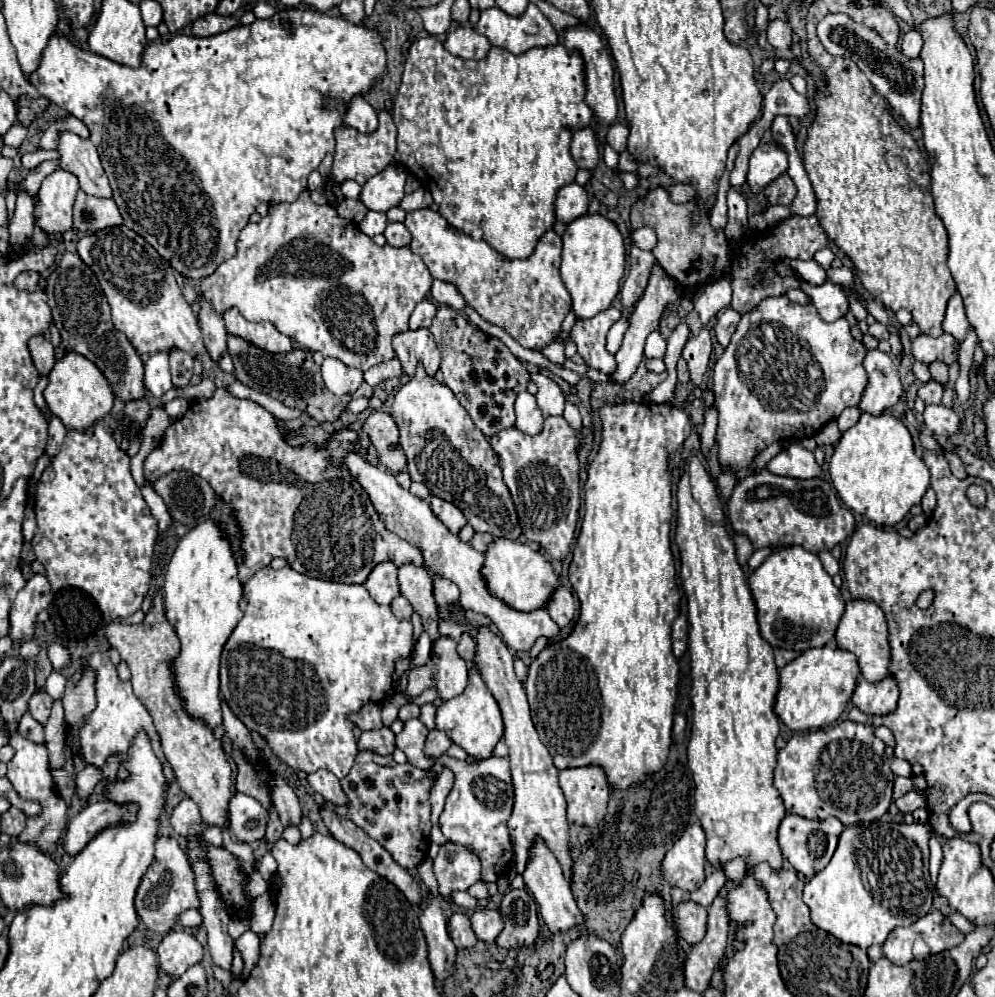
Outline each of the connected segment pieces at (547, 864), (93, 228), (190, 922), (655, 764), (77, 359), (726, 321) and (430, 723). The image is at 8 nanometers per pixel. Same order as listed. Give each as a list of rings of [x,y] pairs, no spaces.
[[[538,842],[534,846],[534,850],[530,850],[530,854],[532,854],[530,866],[526,866],[526,874],[522,874],[522,878],[524,878],[526,888],[532,892],[534,900],[540,908],[540,914],[542,914],[546,928],[554,934],[568,932],[572,928],[580,928],[584,924],[584,914],[580,912],[580,908],[574,902],[572,890],[570,890],[568,882],[562,878],[562,868],[558,866],[558,860],[554,858],[554,854],[550,854],[546,844],[542,844],[542,842]]]
[[[78,190],[74,202],[74,228],[78,232],[98,232],[122,224],[122,216],[112,198],[94,198]]]
[[[186,910],[178,918],[178,928],[200,928],[202,926],[202,916],[198,910]]]
[[[632,402],[632,404],[604,404],[598,412],[602,422],[602,442],[598,446],[598,452],[594,460],[588,466],[588,480],[584,484],[584,520],[582,530],[578,536],[578,544],[574,550],[574,558],[568,570],[568,578],[574,586],[574,592],[580,600],[580,618],[574,626],[572,634],[556,642],[552,646],[546,646],[540,656],[530,664],[528,678],[526,678],[526,696],[532,710],[534,726],[540,734],[542,744],[548,748],[550,756],[554,758],[554,766],[558,770],[564,768],[578,768],[588,764],[598,764],[606,770],[610,786],[616,788],[630,788],[632,784],[644,780],[654,770],[660,770],[668,758],[668,750],[672,744],[672,718],[674,718],[677,688],[680,679],[680,667],[678,659],[672,654],[672,640],[670,640],[670,628],[674,618],[678,616],[678,604],[680,604],[680,588],[676,582],[676,566],[674,556],[670,550],[670,528],[672,528],[672,476],[670,476],[670,460],[678,448],[682,448],[684,440],[690,436],[690,418],[684,408],[676,408],[670,404],[656,404],[656,402]]]
[[[68,352],[66,358],[62,358],[54,364],[48,378],[50,378],[50,384],[44,390],[44,400],[46,400],[48,412],[50,412],[50,416],[60,418],[68,430],[86,432],[94,422],[98,422],[112,410],[114,394],[112,394],[106,378],[90,360],[82,358],[82,354]]]
[[[724,310],[718,320],[716,320],[716,328],[714,328],[714,334],[716,334],[716,342],[720,344],[720,348],[726,348],[730,344],[730,338],[734,334],[734,328],[736,324],[740,322],[740,314],[734,312],[734,310]]]
[[[424,704],[422,708],[420,708],[420,720],[428,726],[428,728],[434,728],[436,724],[434,724],[434,718],[436,718],[436,708],[432,706],[432,704]]]

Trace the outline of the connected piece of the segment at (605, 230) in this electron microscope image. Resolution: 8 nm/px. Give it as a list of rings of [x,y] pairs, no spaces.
[[[586,214],[568,224],[562,242],[564,248],[562,248],[560,274],[572,296],[572,310],[580,320],[594,318],[612,304],[612,300],[620,290],[620,282],[626,268],[626,250],[622,234],[610,220],[598,214],[594,216]]]

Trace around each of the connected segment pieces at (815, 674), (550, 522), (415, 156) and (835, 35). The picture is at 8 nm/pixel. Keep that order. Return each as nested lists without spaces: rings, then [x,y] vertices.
[[[822,646],[802,652],[780,670],[780,688],[774,702],[776,716],[796,732],[826,728],[834,724],[846,710],[860,678],[858,658],[842,648]]]
[[[550,416],[544,422],[544,430],[536,436],[528,436],[512,426],[494,434],[490,446],[498,454],[504,482],[516,504],[522,536],[530,542],[538,542],[550,558],[564,560],[570,552],[580,512],[578,438],[574,428],[564,416]]]
[[[434,36],[420,38],[410,46],[410,54],[408,54],[404,74],[402,74],[402,84],[400,84],[398,98],[396,98],[394,112],[392,112],[396,130],[398,130],[396,162],[402,164],[410,174],[414,174],[416,180],[422,184],[422,188],[426,188],[432,194],[434,202],[438,204],[438,212],[448,220],[450,226],[468,234],[474,240],[484,240],[508,260],[528,258],[534,252],[534,246],[538,244],[538,240],[548,230],[552,230],[556,224],[554,202],[556,202],[558,190],[562,186],[572,184],[578,172],[570,156],[570,142],[572,142],[574,132],[586,128],[592,120],[592,110],[584,102],[584,94],[586,94],[586,88],[582,82],[582,58],[578,58],[578,54],[566,54],[566,48],[562,44],[548,46],[548,48],[532,48],[520,56],[514,56],[504,48],[492,48],[488,58],[484,60],[464,60],[464,58],[450,54],[438,38]]]
[[[826,14],[818,22],[818,40],[832,56],[852,58],[858,68],[868,76],[872,86],[880,96],[884,96],[890,106],[910,124],[920,124],[920,98],[924,90],[924,62],[922,58],[908,58],[900,52],[900,48],[890,48],[884,38],[864,24],[854,22],[848,14]]]

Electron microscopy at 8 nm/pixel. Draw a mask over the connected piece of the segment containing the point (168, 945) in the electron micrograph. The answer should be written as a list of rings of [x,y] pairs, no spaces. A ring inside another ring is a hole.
[[[170,930],[158,946],[158,964],[172,980],[202,960],[202,946],[184,930]]]

